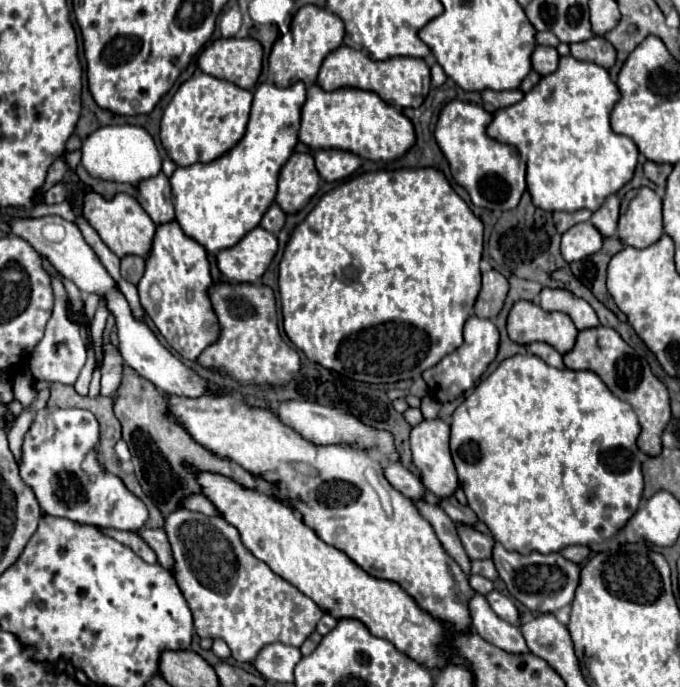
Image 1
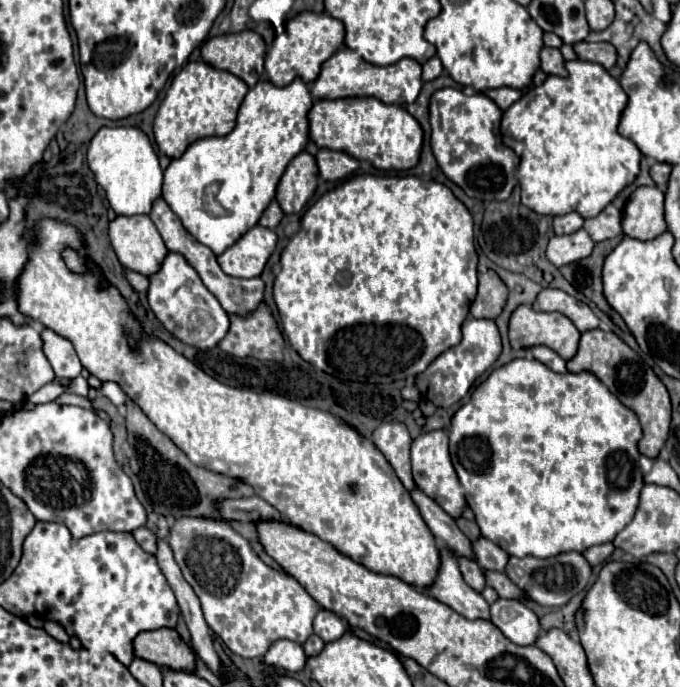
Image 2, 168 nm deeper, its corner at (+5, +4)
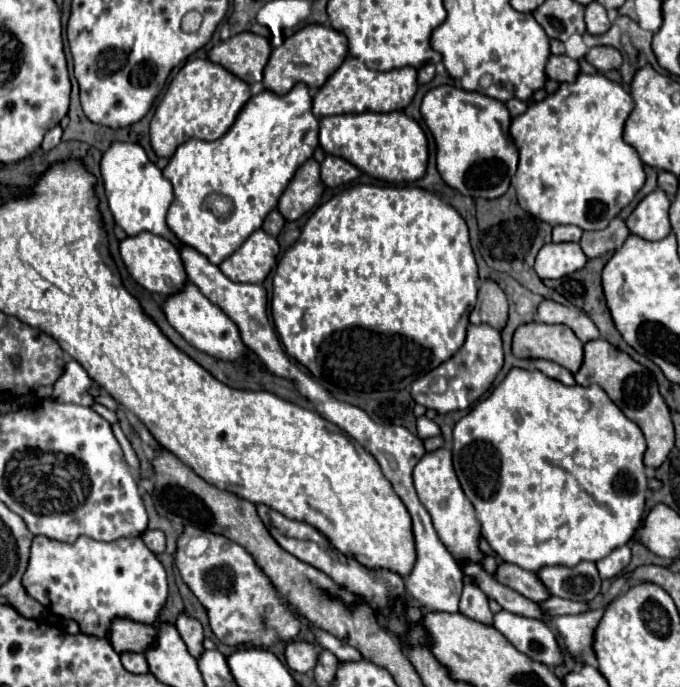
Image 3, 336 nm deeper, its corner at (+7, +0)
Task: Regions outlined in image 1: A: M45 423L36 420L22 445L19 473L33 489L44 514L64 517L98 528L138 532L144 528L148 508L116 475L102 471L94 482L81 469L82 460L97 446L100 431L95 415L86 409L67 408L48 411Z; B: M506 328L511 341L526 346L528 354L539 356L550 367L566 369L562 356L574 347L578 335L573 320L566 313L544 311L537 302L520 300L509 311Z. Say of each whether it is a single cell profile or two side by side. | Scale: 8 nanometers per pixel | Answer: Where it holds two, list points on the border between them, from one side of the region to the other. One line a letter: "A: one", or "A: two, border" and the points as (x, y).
A: one
B: two, border (526, 346), (534, 340), (540, 340), (550, 344), (561, 356)

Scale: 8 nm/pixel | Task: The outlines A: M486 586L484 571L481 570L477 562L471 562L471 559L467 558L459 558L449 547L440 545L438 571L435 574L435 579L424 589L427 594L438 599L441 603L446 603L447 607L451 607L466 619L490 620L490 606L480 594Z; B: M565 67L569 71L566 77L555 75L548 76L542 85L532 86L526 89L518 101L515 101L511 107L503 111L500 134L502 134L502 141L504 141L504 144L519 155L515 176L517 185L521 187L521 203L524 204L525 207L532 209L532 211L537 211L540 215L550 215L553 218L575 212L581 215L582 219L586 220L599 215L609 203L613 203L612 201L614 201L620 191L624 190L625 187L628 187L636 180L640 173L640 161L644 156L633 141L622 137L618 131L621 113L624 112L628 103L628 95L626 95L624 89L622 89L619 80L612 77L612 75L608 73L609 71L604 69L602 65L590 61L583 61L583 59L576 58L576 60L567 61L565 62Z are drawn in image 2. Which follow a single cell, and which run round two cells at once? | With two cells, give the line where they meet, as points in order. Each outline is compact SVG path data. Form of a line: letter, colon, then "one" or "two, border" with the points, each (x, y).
A: two, border (458, 557), (458, 568), (463, 580), (479, 593)
B: one

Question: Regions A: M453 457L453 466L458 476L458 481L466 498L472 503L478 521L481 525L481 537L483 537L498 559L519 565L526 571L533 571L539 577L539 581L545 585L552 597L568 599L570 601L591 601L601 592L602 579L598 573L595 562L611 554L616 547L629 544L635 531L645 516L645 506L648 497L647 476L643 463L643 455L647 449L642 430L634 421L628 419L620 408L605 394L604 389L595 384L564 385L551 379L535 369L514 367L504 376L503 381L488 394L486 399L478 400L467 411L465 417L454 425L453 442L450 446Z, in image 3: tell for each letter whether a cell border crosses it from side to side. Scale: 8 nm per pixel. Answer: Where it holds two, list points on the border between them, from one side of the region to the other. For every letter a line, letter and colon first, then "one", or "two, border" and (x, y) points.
A: two, border (594, 562), (580, 561), (574, 566), (545, 565), (535, 572)

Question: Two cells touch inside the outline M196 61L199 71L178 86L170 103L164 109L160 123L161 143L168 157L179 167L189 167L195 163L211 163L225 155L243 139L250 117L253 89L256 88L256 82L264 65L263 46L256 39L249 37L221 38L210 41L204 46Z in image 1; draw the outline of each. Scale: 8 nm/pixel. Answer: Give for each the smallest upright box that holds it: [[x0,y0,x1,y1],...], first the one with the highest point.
[[196,37,264,90],[160,71,253,167]]

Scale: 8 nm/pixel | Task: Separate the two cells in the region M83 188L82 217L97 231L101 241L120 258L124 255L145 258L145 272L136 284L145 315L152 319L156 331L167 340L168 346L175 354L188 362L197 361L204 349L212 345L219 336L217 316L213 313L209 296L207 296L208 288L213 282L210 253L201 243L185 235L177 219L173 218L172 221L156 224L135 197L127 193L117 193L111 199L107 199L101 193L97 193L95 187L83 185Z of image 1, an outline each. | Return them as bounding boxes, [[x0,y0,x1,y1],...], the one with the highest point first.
[[82,185,156,258],[136,219,219,361]]

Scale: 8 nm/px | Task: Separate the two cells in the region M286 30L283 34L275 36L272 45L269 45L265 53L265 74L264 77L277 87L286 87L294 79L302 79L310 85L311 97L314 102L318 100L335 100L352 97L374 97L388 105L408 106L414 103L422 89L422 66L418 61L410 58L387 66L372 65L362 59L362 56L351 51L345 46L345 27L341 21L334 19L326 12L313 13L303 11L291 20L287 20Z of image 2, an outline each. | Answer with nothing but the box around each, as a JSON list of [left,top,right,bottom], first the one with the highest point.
[[264,11,345,87],[310,46,422,106]]

